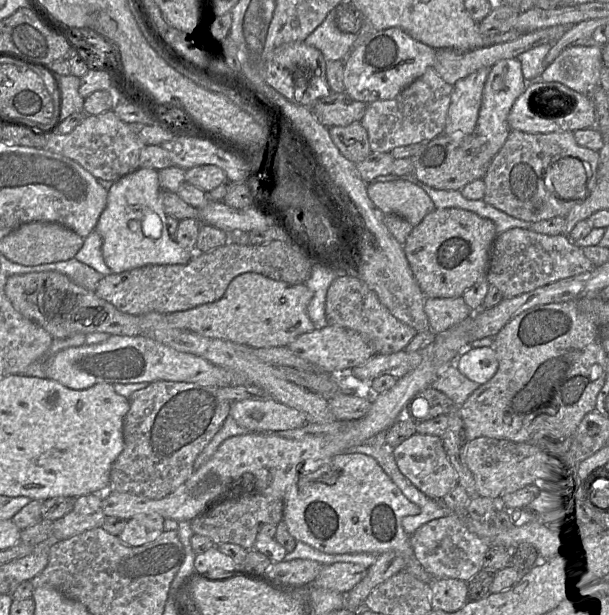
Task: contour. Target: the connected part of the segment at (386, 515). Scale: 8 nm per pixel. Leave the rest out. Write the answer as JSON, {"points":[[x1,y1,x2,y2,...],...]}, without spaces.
{"points":[[340,453,334,455,327,460,307,460,301,467,301,472,296,482,288,489,284,498,284,516,283,520,287,526,290,534,296,541,304,542,311,547,320,550,327,554,347,554,347,553,372,553,380,555,388,551,397,551,402,553,406,560,406,568,402,571,407,571,422,582,429,583,432,581,431,576,424,570,419,561,414,555,413,547,411,545,411,537,408,535,403,526,402,520,406,516,414,516,420,513,420,507,409,501,392,481,392,479,384,472,378,462,369,455,364,453]]}

